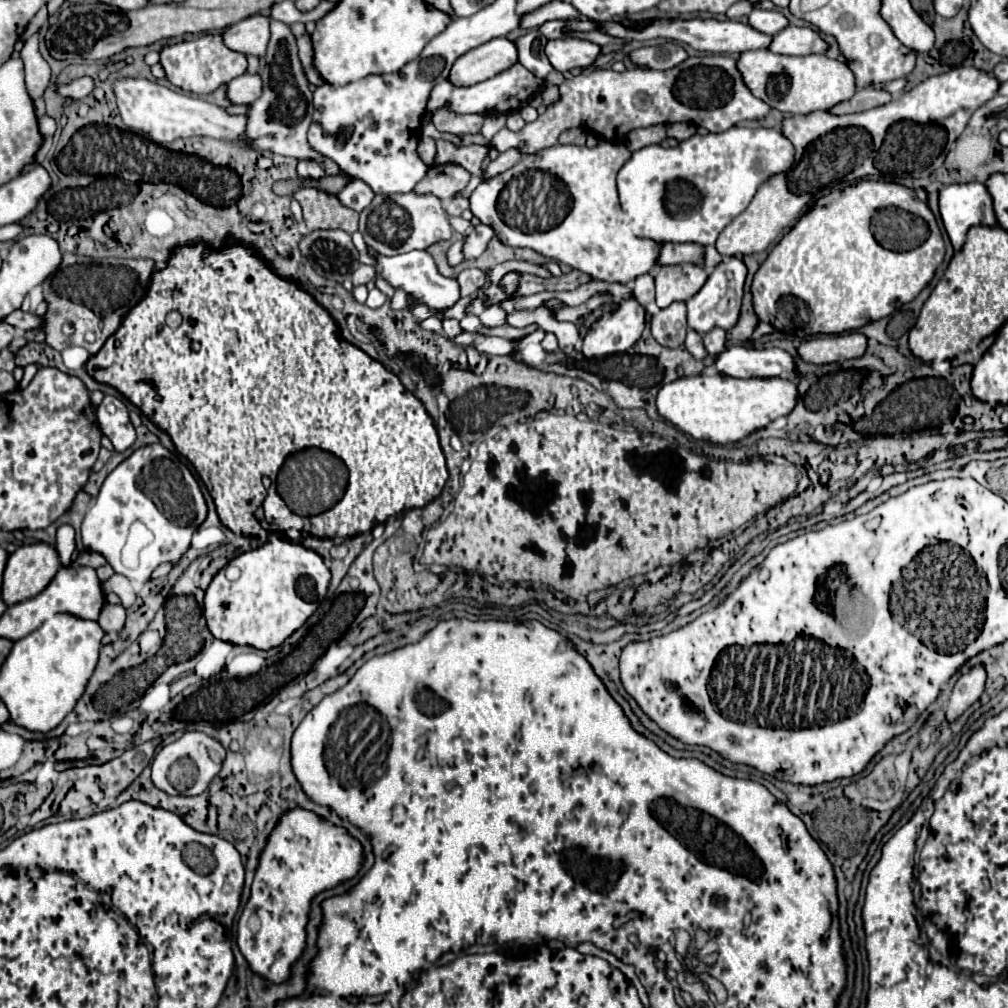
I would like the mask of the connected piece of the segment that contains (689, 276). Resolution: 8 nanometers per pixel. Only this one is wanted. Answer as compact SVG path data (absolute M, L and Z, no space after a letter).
M676 264L676 266L660 266L656 274L656 304L666 308L676 300L692 298L706 282L708 274L702 264Z

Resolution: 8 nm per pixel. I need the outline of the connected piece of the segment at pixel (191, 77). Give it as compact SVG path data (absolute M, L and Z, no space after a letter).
M206 34L196 40L166 46L160 52L160 64L166 70L166 78L174 86L182 88L184 92L192 92L192 94L210 94L218 86L228 84L230 80L246 72L246 56L228 50L222 44L222 36L218 34Z

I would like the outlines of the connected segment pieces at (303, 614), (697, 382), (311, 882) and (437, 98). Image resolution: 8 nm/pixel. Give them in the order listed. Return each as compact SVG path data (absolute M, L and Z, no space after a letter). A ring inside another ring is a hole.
M276 533L271 534L268 542L242 552L232 560L234 566L242 570L240 578L236 582L230 582L224 576L224 570L220 570L214 580L210 582L204 598L204 616L208 622L208 628L214 638L232 642L232 644L244 644L244 646L254 646L258 650L270 650L280 646L292 632L296 632L320 606L320 602L326 596L328 582L330 582L330 570L322 562L322 556L316 554L314 550L304 548L302 544L294 544L290 540L279 537ZM222 604L228 604L224 610Z
M698 374L678 378L656 394L656 408L662 418L696 440L728 444L746 438L768 422L786 416L796 404L796 382L784 378L730 378L724 374Z
M290 810L290 814L282 814L282 822L274 826L274 834L270 834L270 842L266 842L266 850L262 850L250 898L237 924L238 948L248 960L252 972L272 984L286 982L292 974L292 964L306 950L306 926L310 920L312 900L320 892L332 890L338 884L352 880L362 864L364 848L344 826L326 822L324 818L318 818L318 814L314 814L312 810Z
M514 64L508 70L496 74L494 78L478 82L474 86L454 86L448 78L440 80L430 94L426 110L436 112L440 108L448 108L456 114L482 114L482 116L504 114L504 116L508 116L510 112L516 112L516 108L520 108L522 104L530 102L538 92L542 92L542 88L544 88L544 80L536 78L522 64Z

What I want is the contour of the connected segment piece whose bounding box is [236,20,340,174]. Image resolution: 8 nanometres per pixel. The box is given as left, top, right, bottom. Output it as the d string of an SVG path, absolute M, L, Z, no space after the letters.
M272 20L270 22L272 38L268 44L266 54L266 76L262 84L262 96L250 104L246 114L246 138L238 138L236 144L252 148L256 152L274 152L282 156L294 156L298 160L302 158L316 158L324 164L326 174L338 174L338 166L324 158L322 154L314 152L306 142L306 132L312 122L312 92L308 88L308 80L304 76L302 64L298 60L298 48L296 38L292 36L290 28L282 22Z

